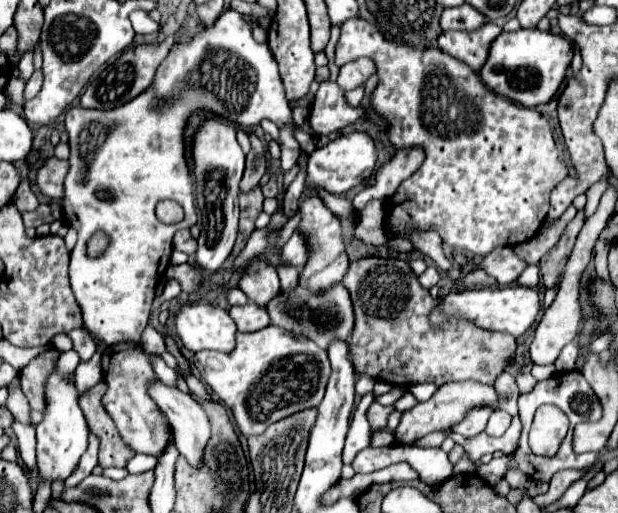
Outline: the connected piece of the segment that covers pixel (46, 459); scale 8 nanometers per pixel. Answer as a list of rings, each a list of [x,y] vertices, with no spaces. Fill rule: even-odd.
[[[66,351],[56,359],[54,371],[44,385],[46,393],[46,409],[44,419],[36,425],[38,435],[38,469],[40,479],[54,481],[54,479],[68,479],[68,475],[76,469],[84,447],[88,447],[88,423],[78,403],[78,389],[74,383],[74,371],[80,359],[76,359],[76,351]]]

